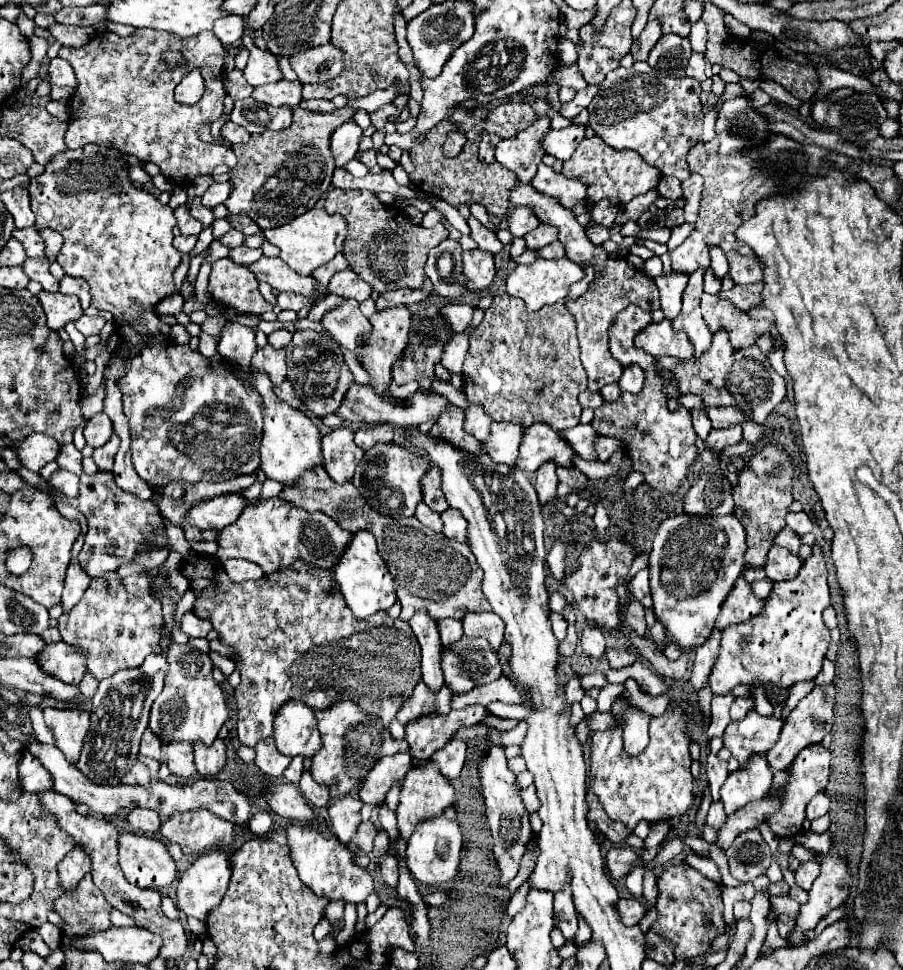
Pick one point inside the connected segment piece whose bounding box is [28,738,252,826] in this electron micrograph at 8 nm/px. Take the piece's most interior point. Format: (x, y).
(221, 797)

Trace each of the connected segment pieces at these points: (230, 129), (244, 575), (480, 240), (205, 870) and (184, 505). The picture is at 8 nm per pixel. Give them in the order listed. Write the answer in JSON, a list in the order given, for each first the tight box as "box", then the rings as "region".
[{"box":[222,122,250,144],"region":[[[228,122],[224,128],[222,128],[222,136],[226,140],[230,140],[232,144],[240,144],[240,142],[248,142],[250,140],[250,132],[234,122]]]},{"box":[224,560,264,582],"region":[[[226,560],[226,562],[224,562],[224,570],[226,570],[226,574],[228,574],[234,582],[258,580],[258,578],[264,576],[262,568],[254,566],[254,562],[246,562],[246,560]]]},{"box":[468,216,502,254],"region":[[[474,216],[468,218],[468,228],[470,228],[470,238],[478,244],[478,250],[492,252],[492,254],[502,250],[502,242],[496,238],[496,232],[482,226]]]},{"box":[176,852,230,920],"region":[[[210,852],[202,854],[178,880],[178,890],[176,890],[176,904],[178,908],[192,918],[206,920],[208,914],[222,902],[228,890],[228,880],[230,880],[230,864],[228,856],[224,852]]]},{"box":[158,468,260,526],"region":[[[256,468],[252,474],[230,478],[226,482],[222,482],[222,484],[212,484],[212,482],[198,482],[198,484],[172,482],[170,486],[158,490],[158,492],[162,492],[162,500],[160,500],[158,508],[162,510],[166,520],[180,526],[194,502],[208,500],[208,498],[214,498],[218,494],[246,490],[248,486],[252,486],[256,482],[258,472],[260,472],[260,468]]]}]

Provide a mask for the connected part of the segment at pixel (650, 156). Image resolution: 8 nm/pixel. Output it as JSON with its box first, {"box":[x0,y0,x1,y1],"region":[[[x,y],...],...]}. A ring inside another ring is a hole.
{"box":[588,62,702,180],"region":[[[634,62],[632,68],[612,70],[600,84],[594,102],[588,106],[588,126],[616,150],[636,150],[662,174],[684,180],[690,176],[686,154],[702,136],[700,92],[700,84],[694,78],[662,78],[658,72],[654,74],[648,62]]]}

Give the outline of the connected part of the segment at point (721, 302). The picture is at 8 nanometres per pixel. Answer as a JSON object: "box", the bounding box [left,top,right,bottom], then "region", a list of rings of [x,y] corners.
{"box":[702,294,762,350],"region":[[[702,294],[702,316],[712,332],[724,328],[730,334],[732,346],[738,350],[754,346],[762,334],[756,320],[738,310],[732,302],[712,294]]]}

